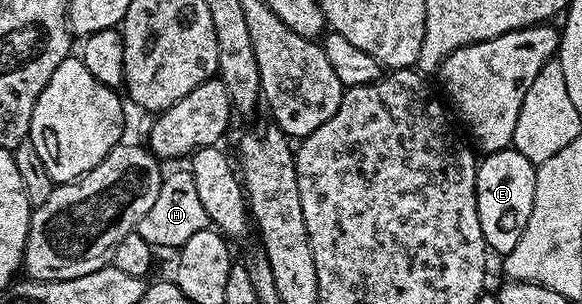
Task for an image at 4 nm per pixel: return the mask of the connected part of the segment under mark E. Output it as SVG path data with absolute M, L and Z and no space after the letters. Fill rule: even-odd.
M536 25L522 27L521 30L511 30L501 37L487 39L485 42L471 43L459 47L443 59L437 72L444 89L451 95L451 99L459 113L460 119L467 127L468 136L476 150L492 153L478 160L477 163L477 217L481 217L481 233L485 237L488 248L495 251L499 257L506 257L521 241L521 233L525 233L525 225L529 225L529 213L533 213L533 197L535 196L536 164L531 163L521 153L514 149L507 149L512 141L513 130L516 129L517 116L524 103L525 93L529 85L537 77L537 73L550 62L559 49L560 32L551 25Z

